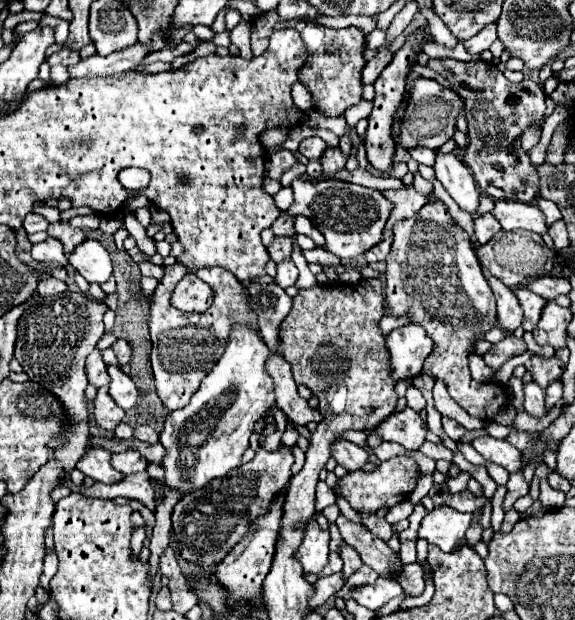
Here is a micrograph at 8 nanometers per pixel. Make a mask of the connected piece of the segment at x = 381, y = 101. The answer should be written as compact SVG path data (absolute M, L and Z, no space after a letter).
M414 38L410 42L406 42L396 54L394 60L382 70L382 74L378 76L378 80L374 82L376 86L376 98L374 98L374 110L368 118L368 130L366 130L366 138L364 138L364 148L368 154L368 162L382 174L388 174L392 168L392 156L394 156L394 140L392 140L392 122L394 122L394 114L398 112L398 108L404 102L404 88L406 88L406 78L410 72L410 58L416 58L414 46L422 44L420 38Z

